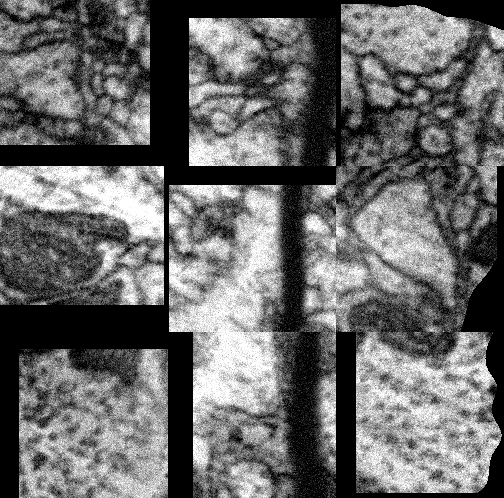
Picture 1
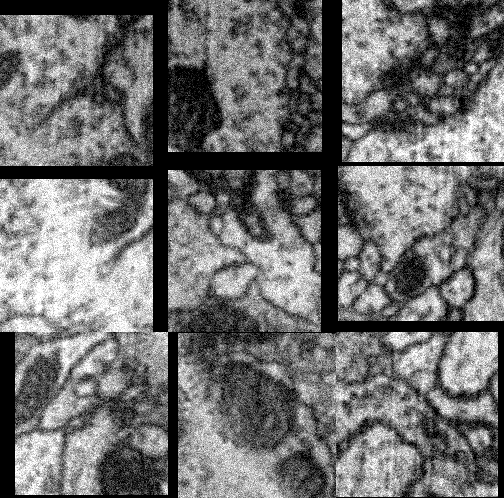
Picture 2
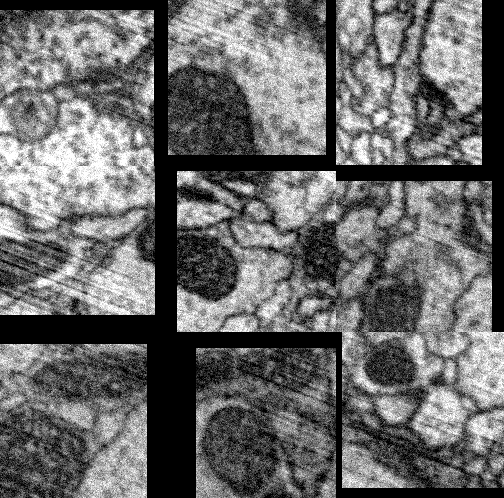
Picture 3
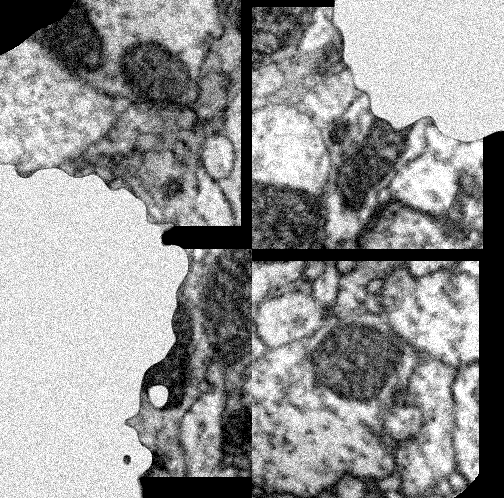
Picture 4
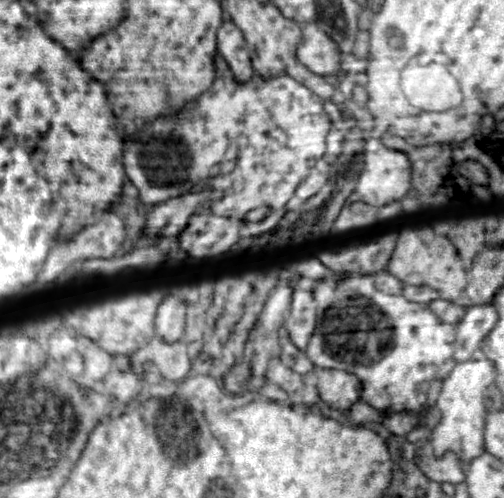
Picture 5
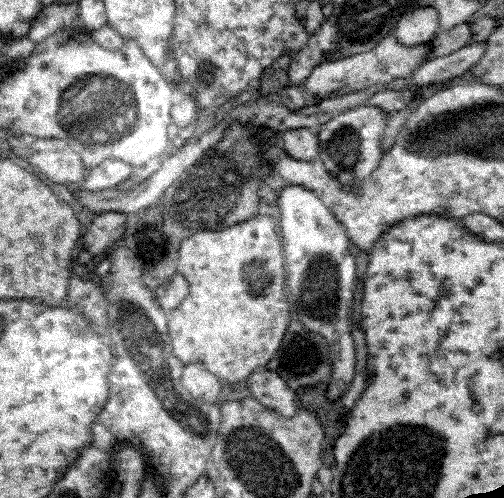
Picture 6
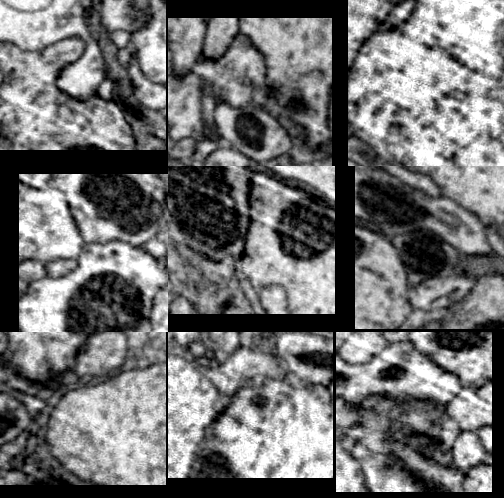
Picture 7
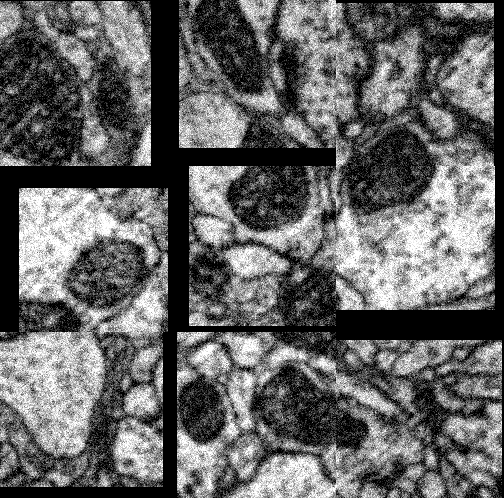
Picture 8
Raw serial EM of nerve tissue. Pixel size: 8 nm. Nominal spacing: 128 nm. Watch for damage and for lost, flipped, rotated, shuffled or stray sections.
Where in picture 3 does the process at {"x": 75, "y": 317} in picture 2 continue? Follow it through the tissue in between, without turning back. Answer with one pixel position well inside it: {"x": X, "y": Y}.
{"x": 99, "y": 230}

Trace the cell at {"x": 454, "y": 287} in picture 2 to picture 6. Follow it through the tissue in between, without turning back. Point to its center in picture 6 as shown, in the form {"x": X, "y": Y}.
{"x": 91, "y": 10}

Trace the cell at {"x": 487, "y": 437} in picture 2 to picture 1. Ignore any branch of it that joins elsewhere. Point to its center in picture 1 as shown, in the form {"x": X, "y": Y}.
{"x": 434, "y": 140}

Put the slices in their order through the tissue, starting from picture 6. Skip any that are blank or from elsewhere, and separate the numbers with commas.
6, 7, 5, 4, 8, 3, 1, 2

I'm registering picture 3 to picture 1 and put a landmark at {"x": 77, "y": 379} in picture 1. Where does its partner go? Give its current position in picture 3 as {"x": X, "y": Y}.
{"x": 121, "y": 165}

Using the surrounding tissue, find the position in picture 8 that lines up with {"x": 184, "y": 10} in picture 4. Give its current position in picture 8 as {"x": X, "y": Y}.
{"x": 55, "y": 217}

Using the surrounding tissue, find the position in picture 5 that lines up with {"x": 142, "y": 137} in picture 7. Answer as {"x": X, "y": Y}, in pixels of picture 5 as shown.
{"x": 314, "y": 229}

